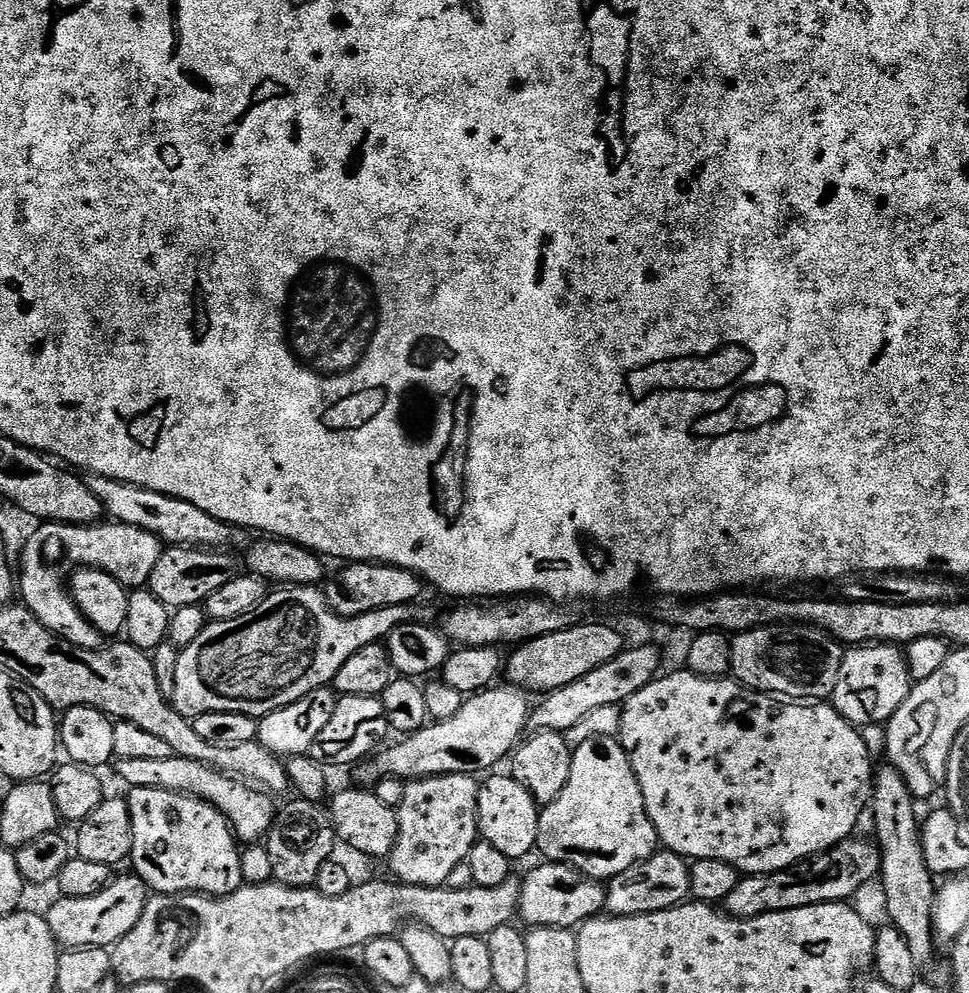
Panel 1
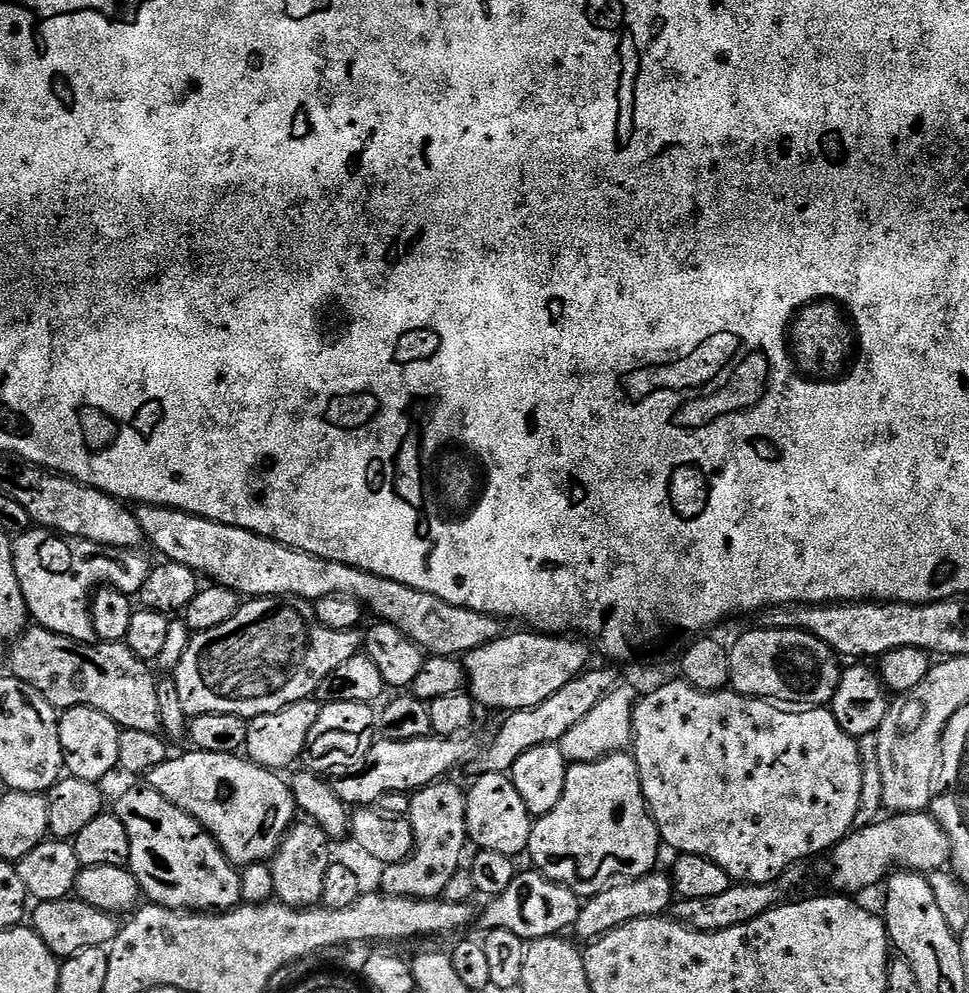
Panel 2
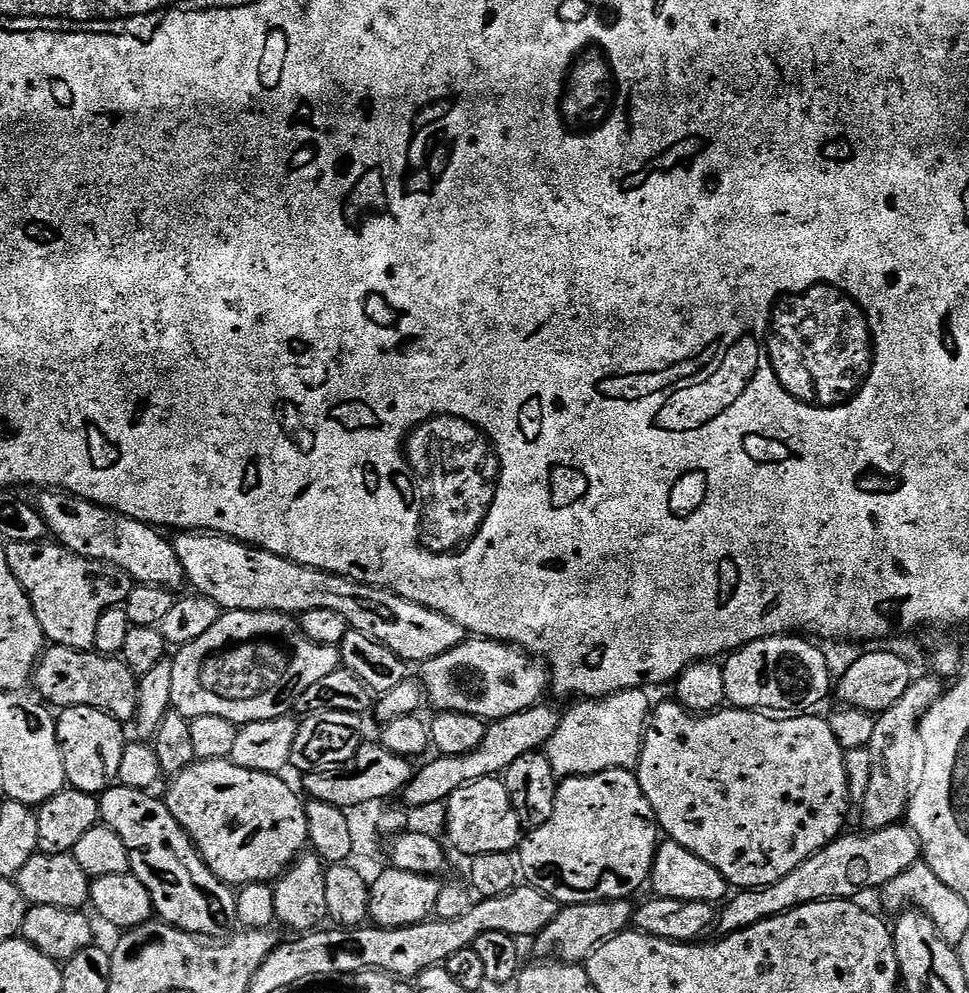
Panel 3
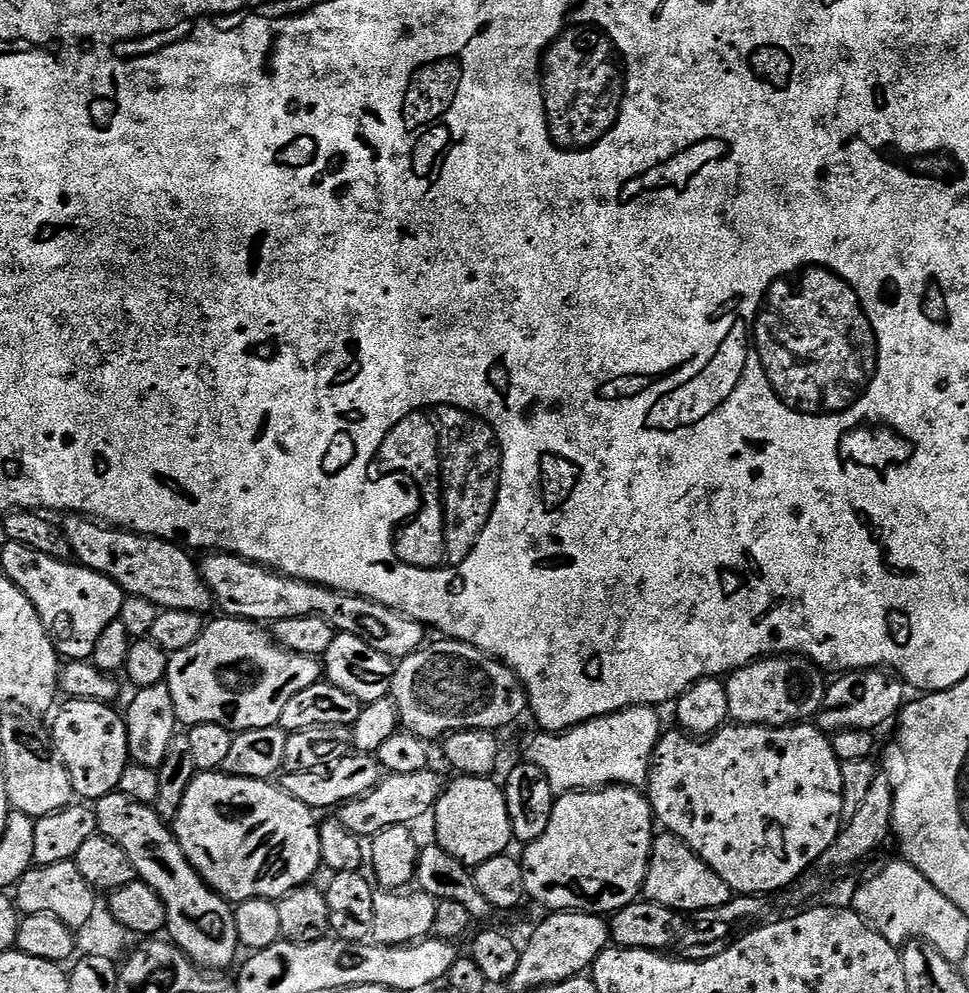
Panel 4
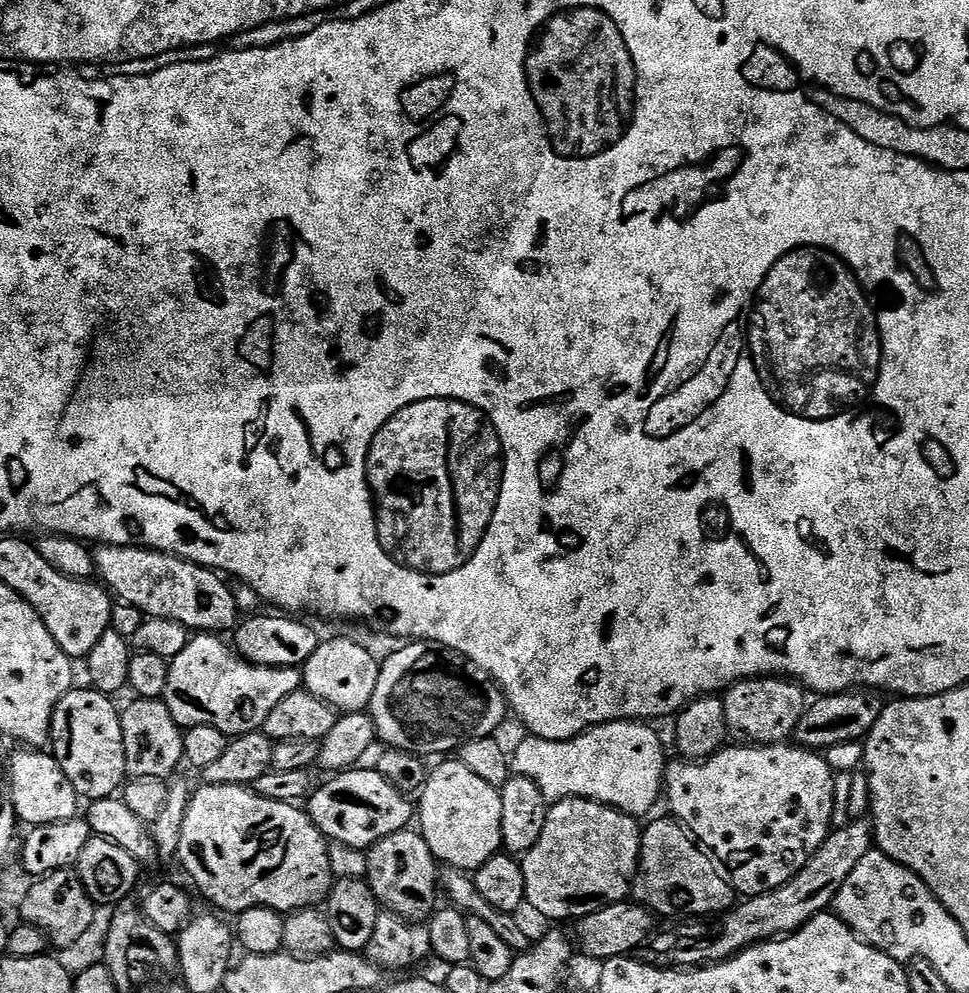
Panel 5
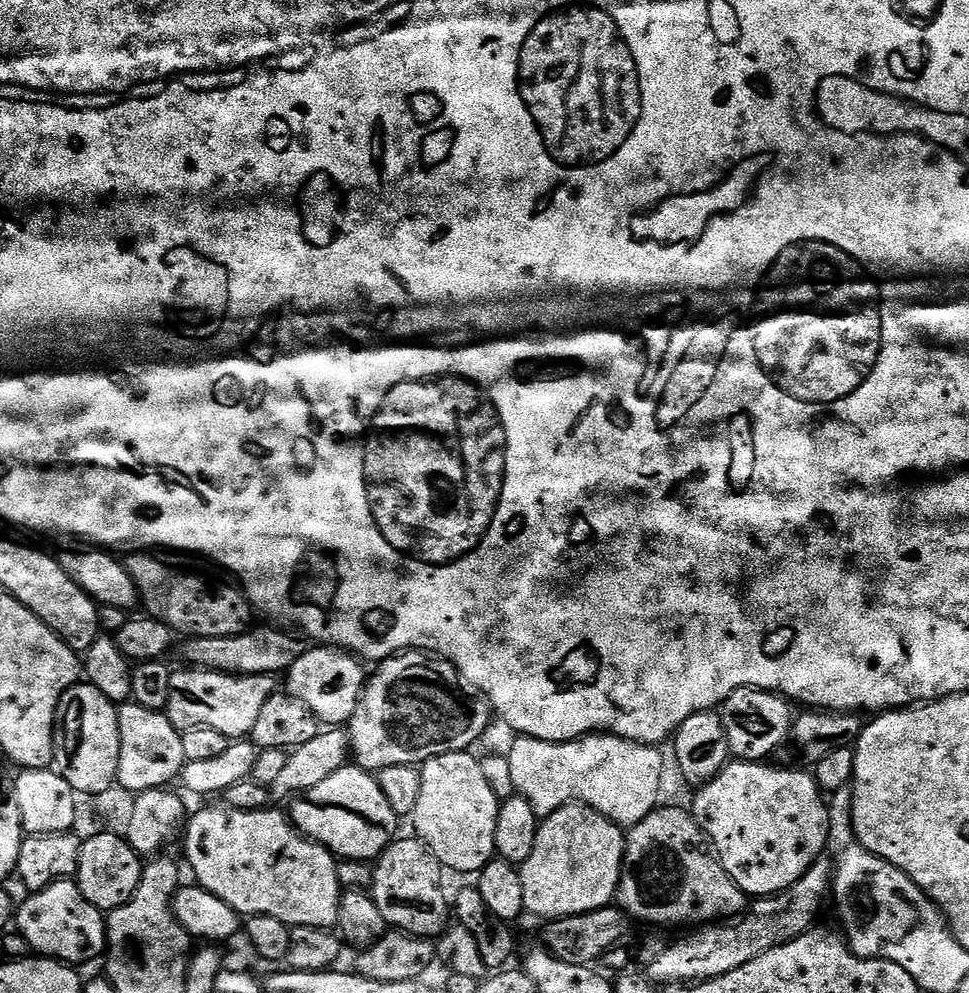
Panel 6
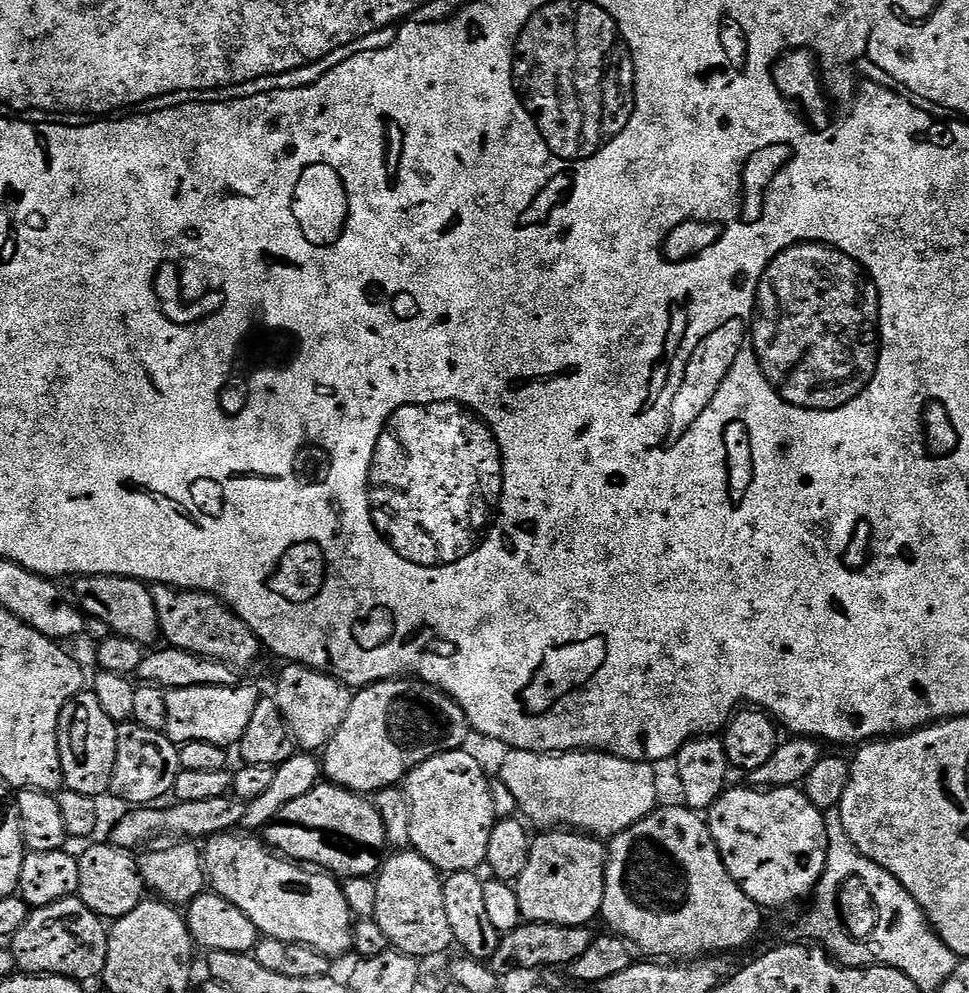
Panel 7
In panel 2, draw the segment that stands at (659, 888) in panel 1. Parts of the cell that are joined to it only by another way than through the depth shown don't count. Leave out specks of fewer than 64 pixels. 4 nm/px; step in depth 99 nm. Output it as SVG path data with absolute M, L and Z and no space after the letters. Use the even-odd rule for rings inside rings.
M653 870L648 875L637 880L625 880L623 884L616 884L602 894L591 897L581 907L578 922L574 929L577 941L591 942L599 940L607 932L614 931L626 922L641 920L647 916L664 916L673 907L674 893L672 891L672 877L667 871Z

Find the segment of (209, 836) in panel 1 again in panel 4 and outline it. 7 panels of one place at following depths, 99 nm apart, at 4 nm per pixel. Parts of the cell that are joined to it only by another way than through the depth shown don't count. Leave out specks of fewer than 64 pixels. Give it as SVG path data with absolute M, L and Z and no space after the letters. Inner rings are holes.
M118 790L95 801L96 827L99 835L113 840L130 858L137 877L160 895L166 906L167 935L177 948L204 970L235 965L240 948L238 930L234 930L234 908L190 866L173 829L161 820L155 807L143 804Z

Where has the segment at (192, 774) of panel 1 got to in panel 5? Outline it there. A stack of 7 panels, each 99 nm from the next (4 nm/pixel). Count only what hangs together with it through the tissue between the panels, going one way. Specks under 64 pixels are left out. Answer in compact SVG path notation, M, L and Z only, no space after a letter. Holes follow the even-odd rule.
M204 784L193 791L192 801L186 810L178 861L188 871L189 878L196 883L197 890L210 903L217 904L221 913L239 914L261 907L287 914L296 912L299 908L319 905L327 897L328 889L334 883L328 846L329 841L303 807L262 798L252 787L243 784Z

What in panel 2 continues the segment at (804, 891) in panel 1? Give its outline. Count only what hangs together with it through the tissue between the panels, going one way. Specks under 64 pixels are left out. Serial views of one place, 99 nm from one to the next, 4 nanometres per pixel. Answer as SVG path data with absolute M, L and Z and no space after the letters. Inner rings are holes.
M801 862L792 864L776 880L769 884L733 883L730 890L722 894L713 894L710 898L690 898L689 900L677 899L674 904L674 916L681 924L693 928L695 932L721 932L730 930L734 926L742 926L770 909L777 907L781 902L787 901L791 892L796 892L808 880L811 874L811 863Z

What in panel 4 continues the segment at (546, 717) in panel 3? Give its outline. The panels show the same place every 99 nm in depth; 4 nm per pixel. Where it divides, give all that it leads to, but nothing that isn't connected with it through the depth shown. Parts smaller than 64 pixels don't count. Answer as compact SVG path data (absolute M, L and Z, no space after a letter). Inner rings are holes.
M435 770L419 772L418 774L385 775L378 787L370 790L357 800L347 800L338 809L338 818L346 826L346 830L361 838L371 838L376 833L390 826L399 824L408 826L411 820L420 820L431 813L444 793L446 780L443 780Z

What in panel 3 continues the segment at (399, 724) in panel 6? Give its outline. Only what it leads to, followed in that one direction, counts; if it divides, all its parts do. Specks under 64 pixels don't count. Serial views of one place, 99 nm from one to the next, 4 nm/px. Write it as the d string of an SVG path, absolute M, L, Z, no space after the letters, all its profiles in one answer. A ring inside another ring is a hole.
M465 639L464 643L454 646L454 650L446 650L446 654L438 658L423 661L421 668L424 669L418 676L423 683L427 703L433 704L437 713L461 712L477 716L485 722L510 718L532 708L541 703L543 696L540 695L550 688L550 673L543 660L525 652L523 648L517 648L515 644L502 644L499 640Z

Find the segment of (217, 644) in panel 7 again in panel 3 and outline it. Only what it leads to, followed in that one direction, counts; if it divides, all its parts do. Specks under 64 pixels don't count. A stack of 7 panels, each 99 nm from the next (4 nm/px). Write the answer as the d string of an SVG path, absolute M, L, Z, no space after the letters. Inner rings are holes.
M44 490L38 501L42 518L48 523L49 533L65 548L91 560L103 560L126 570L136 584L149 584L159 588L177 590L185 587L186 577L182 562L178 562L176 545L153 525L143 524L129 516L104 508L93 500L76 496L72 492Z

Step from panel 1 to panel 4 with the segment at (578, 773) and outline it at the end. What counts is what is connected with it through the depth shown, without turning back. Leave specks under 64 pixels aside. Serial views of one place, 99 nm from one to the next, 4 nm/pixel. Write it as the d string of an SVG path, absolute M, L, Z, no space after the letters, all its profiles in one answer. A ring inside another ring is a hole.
M614 784L557 795L546 834L523 849L526 893L552 912L615 914L641 899L654 843L652 801L639 787Z

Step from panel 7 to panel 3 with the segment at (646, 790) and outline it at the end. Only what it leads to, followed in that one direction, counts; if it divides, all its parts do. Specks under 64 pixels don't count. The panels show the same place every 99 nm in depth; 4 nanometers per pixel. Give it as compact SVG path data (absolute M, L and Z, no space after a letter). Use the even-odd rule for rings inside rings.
M631 688L628 692L618 692L615 696L603 698L588 698L583 702L576 702L572 709L561 715L558 730L546 745L546 755L550 766L554 766L557 777L593 776L611 768L635 769L640 762L640 751L644 746L644 735L650 724L650 717L654 711L654 700L642 688Z

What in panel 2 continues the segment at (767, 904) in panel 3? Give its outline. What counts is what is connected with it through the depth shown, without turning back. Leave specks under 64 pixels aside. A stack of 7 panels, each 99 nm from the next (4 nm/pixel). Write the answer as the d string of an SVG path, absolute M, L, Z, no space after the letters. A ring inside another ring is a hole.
M923 812L899 813L847 834L831 851L832 884L837 893L857 894L883 883L896 869L931 874L947 867L952 857L949 836L933 817Z

